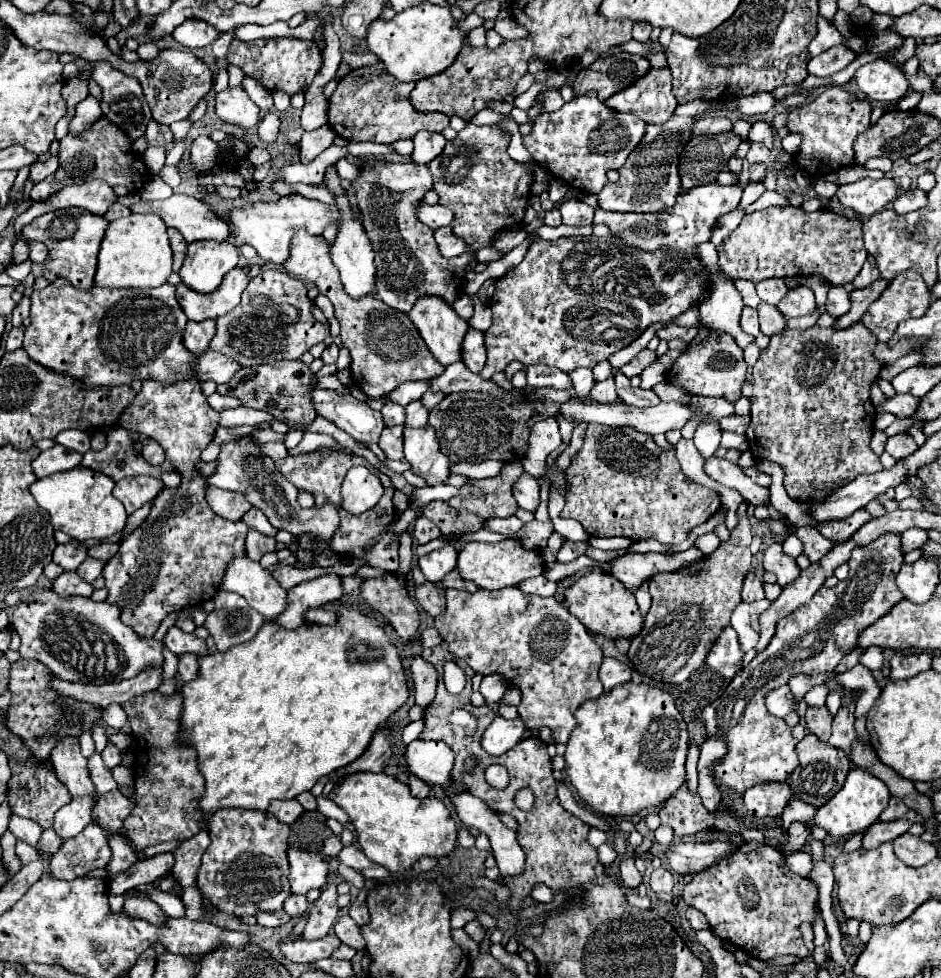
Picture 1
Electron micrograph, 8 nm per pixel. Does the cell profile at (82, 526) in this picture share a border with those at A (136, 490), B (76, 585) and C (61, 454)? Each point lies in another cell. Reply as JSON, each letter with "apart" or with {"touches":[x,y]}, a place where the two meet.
{"A":{"touches":[118,499]},"B":"apart","C":{"touches":[59,472]}}

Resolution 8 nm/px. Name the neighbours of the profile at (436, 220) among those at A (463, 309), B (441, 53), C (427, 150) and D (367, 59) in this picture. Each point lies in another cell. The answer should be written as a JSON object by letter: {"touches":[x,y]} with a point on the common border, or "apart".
{"A":"apart","B":"apart","C":"apart","D":"apart"}

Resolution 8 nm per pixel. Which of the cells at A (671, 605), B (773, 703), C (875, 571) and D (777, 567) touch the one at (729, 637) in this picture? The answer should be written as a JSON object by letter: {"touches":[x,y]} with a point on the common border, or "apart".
{"A":{"touches":[714,643]},"B":"apart","C":{"touches":[736,674]},"D":"apart"}

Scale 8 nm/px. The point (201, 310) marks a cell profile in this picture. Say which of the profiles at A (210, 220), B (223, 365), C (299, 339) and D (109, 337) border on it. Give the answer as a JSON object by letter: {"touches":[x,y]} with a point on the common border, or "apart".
{"A":"apart","B":"apart","C":{"touches":[238,302]},"D":{"touches":[180,304]}}

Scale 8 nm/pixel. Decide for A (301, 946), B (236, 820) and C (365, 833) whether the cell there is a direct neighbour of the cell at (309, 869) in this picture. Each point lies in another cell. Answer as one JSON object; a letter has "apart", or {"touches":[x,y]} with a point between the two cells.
{"A":"apart","B":{"touches":[289,870]},"C":"apart"}

